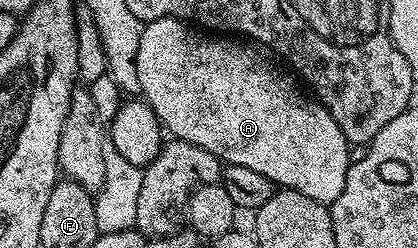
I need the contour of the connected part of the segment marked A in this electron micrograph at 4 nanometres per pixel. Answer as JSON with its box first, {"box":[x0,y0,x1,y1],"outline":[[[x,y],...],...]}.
{"box":[136,18,352,204],"outline":[[[181,18],[152,20],[143,25],[142,35],[140,36],[140,52],[136,52],[136,76],[140,76],[140,94],[145,103],[150,106],[152,112],[155,113],[155,116],[158,117],[161,128],[167,135],[184,140],[188,144],[196,144],[200,148],[212,152],[226,166],[252,168],[252,172],[260,172],[264,176],[268,176],[268,180],[273,182],[275,187],[299,190],[304,196],[308,196],[312,200],[332,204],[338,199],[340,192],[344,192],[344,180],[348,176],[352,165],[352,157],[350,158],[351,143],[347,142],[340,124],[336,124],[336,120],[332,120],[332,116],[326,111],[325,106],[311,97],[309,93],[306,93],[307,95],[301,94],[298,91],[299,83],[289,73],[286,75],[277,66],[279,63],[273,57],[270,57],[270,59],[265,58],[265,56],[270,57],[263,53],[257,45],[251,44],[249,41],[239,40],[234,36],[215,36],[213,33],[203,32]]]}

